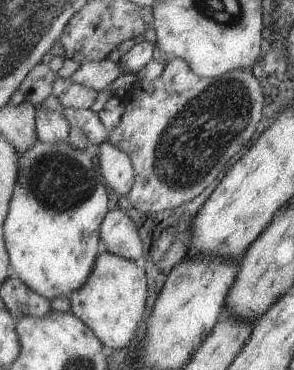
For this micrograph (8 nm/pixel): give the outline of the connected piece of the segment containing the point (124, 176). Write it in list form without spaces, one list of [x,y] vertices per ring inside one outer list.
[[[107,140],[99,144],[99,170],[102,181],[111,190],[126,197],[133,186],[135,174],[127,154],[117,150]]]

